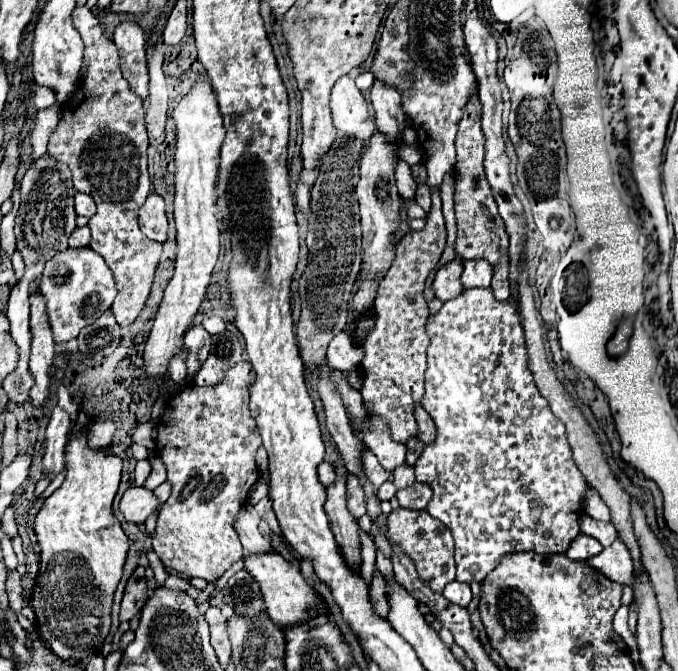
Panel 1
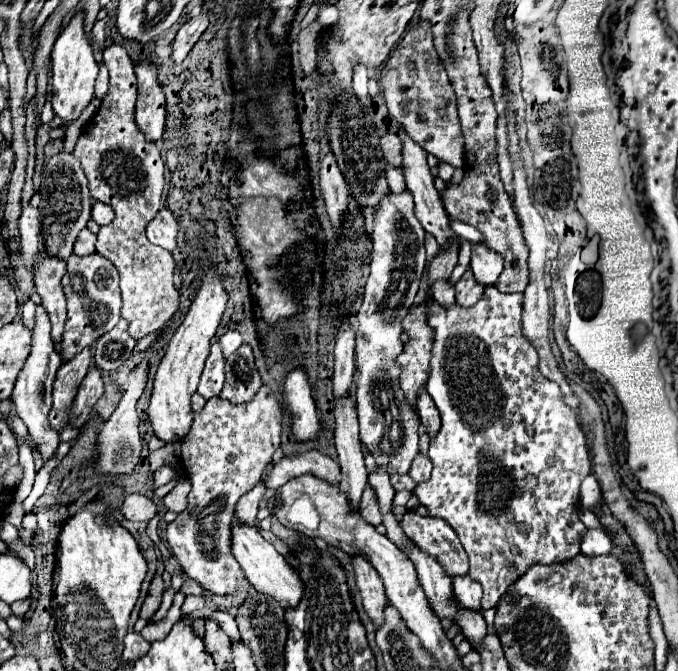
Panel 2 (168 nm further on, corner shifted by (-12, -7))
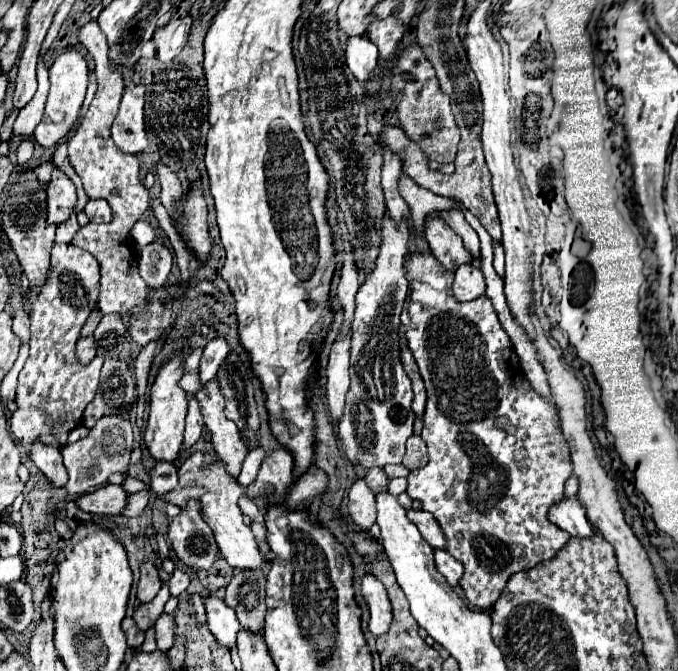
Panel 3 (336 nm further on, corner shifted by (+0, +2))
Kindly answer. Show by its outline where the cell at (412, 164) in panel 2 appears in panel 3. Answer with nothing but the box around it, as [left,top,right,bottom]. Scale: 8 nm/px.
[426,215,474,271]

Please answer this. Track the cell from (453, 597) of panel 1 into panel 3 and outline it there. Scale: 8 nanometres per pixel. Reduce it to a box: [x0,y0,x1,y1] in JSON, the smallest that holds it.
[434,549,464,587]

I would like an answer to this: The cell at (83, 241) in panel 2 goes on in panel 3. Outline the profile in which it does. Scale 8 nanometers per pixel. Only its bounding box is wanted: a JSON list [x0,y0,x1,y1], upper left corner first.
[56,213,80,243]

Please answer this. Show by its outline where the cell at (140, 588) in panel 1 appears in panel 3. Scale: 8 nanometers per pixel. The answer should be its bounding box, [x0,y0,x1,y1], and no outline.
[136,561,162,603]

